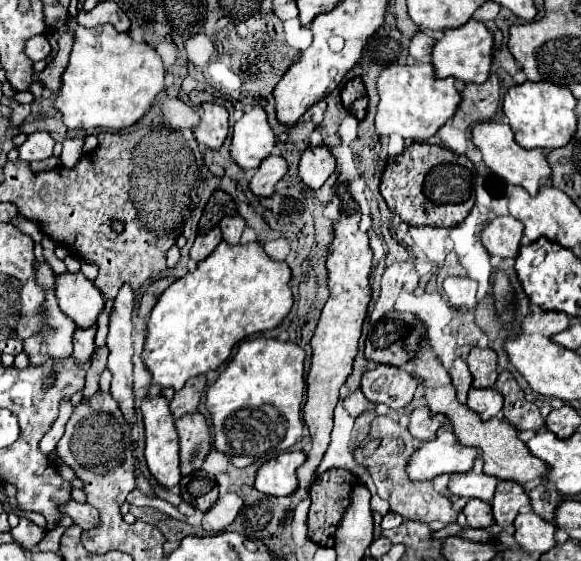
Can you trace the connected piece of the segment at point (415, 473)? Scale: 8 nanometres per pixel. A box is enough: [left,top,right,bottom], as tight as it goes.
[407,420,479,480]

